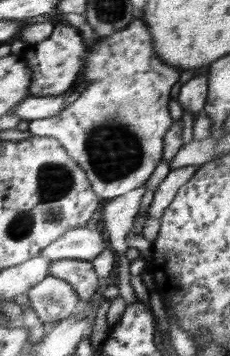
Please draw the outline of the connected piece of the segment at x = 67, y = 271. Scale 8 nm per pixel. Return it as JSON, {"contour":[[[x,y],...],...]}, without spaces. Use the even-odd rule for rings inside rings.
{"contour":[[[62,259],[52,261],[50,274],[67,280],[78,292],[81,302],[88,302],[98,288],[98,275],[91,261]]]}

